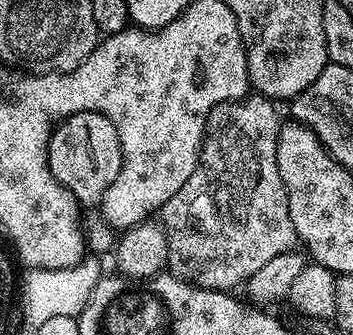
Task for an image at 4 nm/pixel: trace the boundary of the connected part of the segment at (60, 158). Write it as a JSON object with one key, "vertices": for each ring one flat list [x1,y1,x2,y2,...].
{"vertices":[[91,110,86,112,74,112,63,117,60,125,51,129,48,137,48,169,67,192,72,193,73,199,81,205,99,205,104,199,104,192,116,181,120,173,120,167,124,164,124,155,120,149,118,130,112,124,110,118,106,118,100,112]]}

